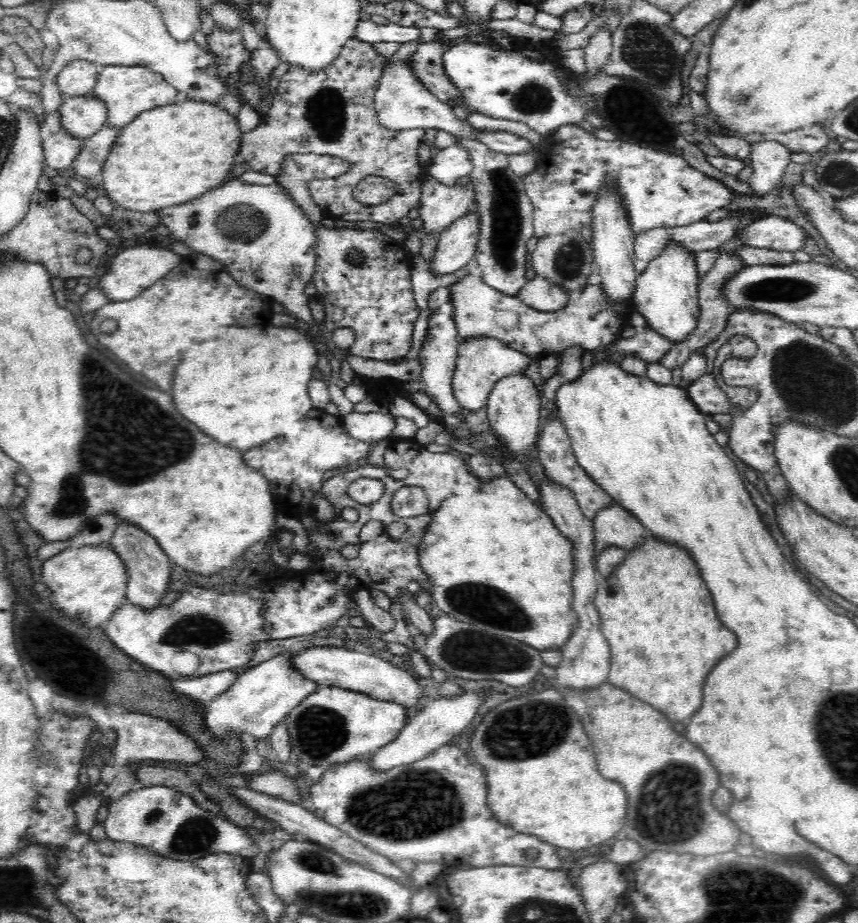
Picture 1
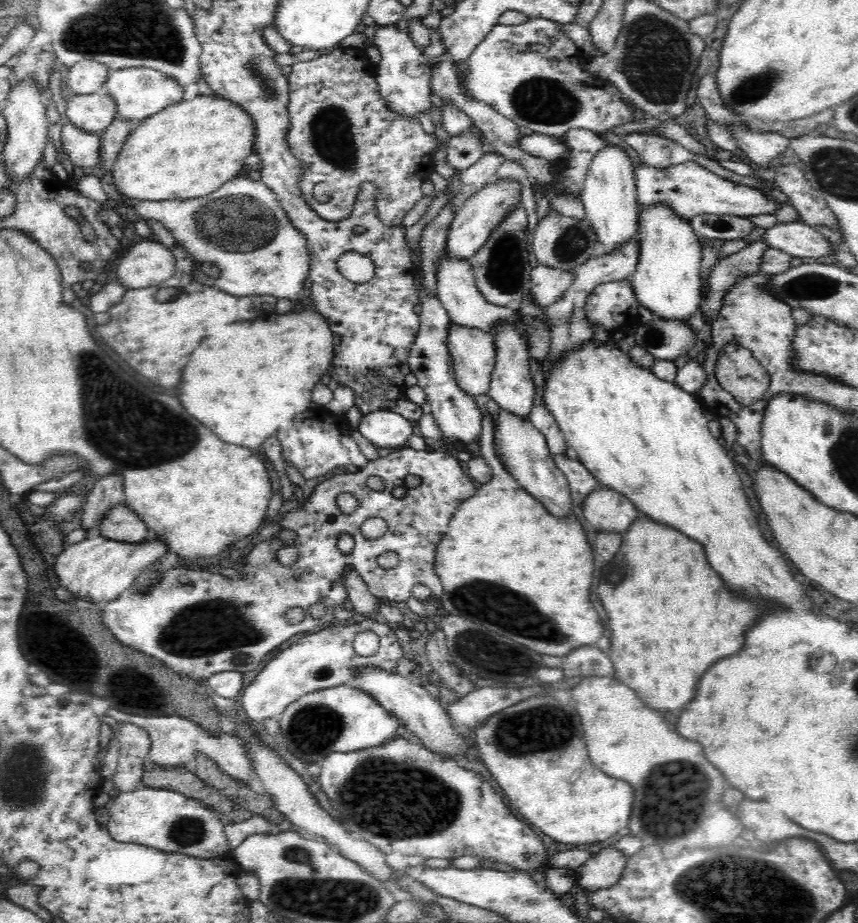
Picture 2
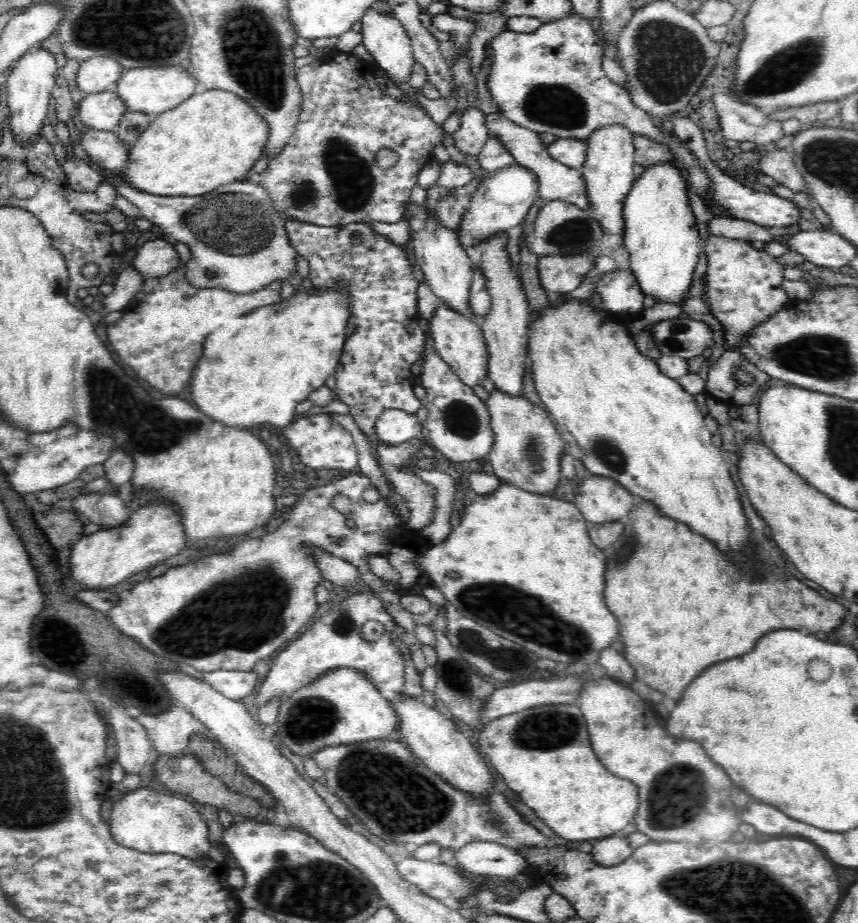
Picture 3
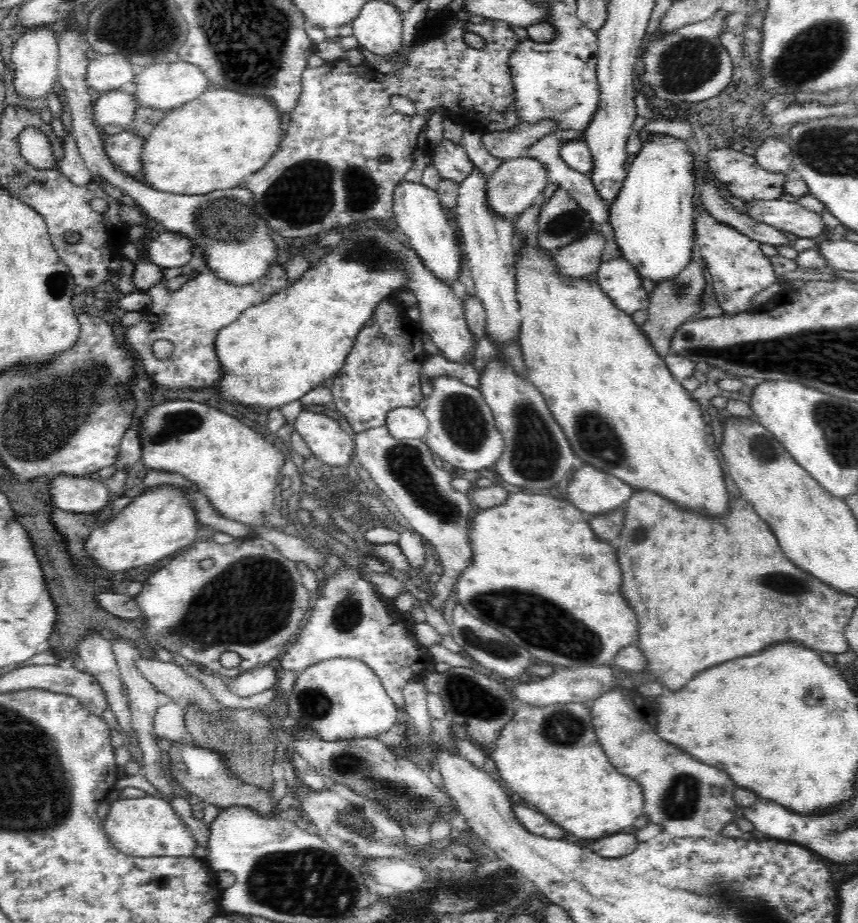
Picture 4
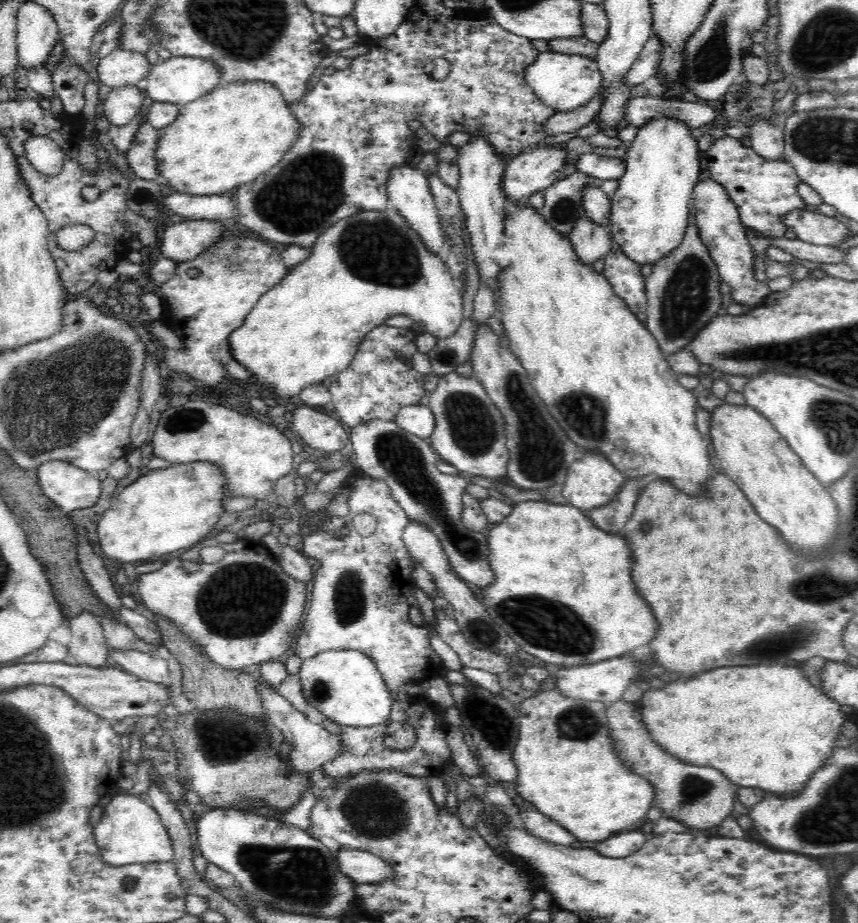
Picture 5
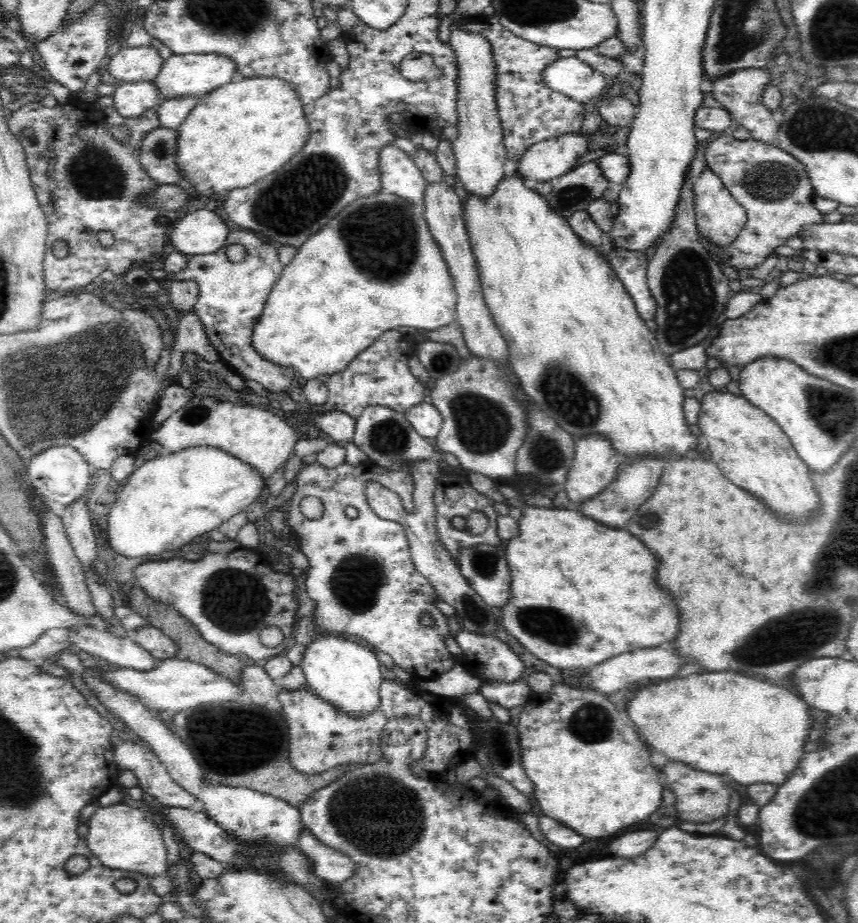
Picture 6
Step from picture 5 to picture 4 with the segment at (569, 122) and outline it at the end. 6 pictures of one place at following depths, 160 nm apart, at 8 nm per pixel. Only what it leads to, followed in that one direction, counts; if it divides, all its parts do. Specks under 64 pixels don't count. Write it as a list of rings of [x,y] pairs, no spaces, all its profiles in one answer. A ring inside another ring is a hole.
[[[540,120],[534,124],[522,122],[508,130],[485,132],[481,141],[494,158],[507,161],[524,157],[531,144],[542,138],[542,135],[556,132],[558,129],[561,128],[553,120]]]

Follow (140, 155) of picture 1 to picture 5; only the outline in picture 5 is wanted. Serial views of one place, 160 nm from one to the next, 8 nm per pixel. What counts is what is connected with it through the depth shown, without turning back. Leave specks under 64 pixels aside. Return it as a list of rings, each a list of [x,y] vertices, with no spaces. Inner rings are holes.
[[[264,81],[220,84],[209,93],[183,105],[175,121],[162,129],[155,150],[160,184],[168,182],[174,190],[194,196],[234,190],[238,185],[252,182],[268,168],[276,166],[298,138],[300,128],[298,119],[277,85]]]

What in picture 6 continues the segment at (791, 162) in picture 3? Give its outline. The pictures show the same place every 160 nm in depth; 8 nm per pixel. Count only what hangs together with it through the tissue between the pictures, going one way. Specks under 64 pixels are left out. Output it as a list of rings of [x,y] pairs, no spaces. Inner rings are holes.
[[[768,68],[734,70],[732,74],[720,76],[711,82],[711,92],[716,100],[721,102],[723,108],[732,115],[732,118],[748,130],[752,139],[766,144],[775,144],[779,128],[778,117],[762,102],[762,91],[768,83],[770,83]]]

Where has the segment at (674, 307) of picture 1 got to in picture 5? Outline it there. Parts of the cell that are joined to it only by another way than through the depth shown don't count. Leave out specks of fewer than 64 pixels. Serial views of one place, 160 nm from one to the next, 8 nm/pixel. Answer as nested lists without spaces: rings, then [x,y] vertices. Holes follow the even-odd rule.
[[[654,118],[639,127],[635,139],[629,146],[625,161],[625,173],[617,180],[618,186],[611,198],[611,213],[608,231],[614,245],[621,249],[630,261],[638,265],[654,264],[670,254],[684,238],[688,228],[688,218],[692,208],[693,188],[700,174],[701,151],[697,139],[692,137],[692,129],[676,118]]]

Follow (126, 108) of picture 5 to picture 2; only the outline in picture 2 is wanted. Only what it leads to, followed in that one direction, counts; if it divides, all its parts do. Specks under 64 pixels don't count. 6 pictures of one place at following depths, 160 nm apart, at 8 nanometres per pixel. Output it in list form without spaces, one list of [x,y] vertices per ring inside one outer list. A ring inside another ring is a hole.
[[[102,90],[92,94],[73,95],[67,102],[70,123],[89,133],[100,133],[117,116],[114,97]]]

